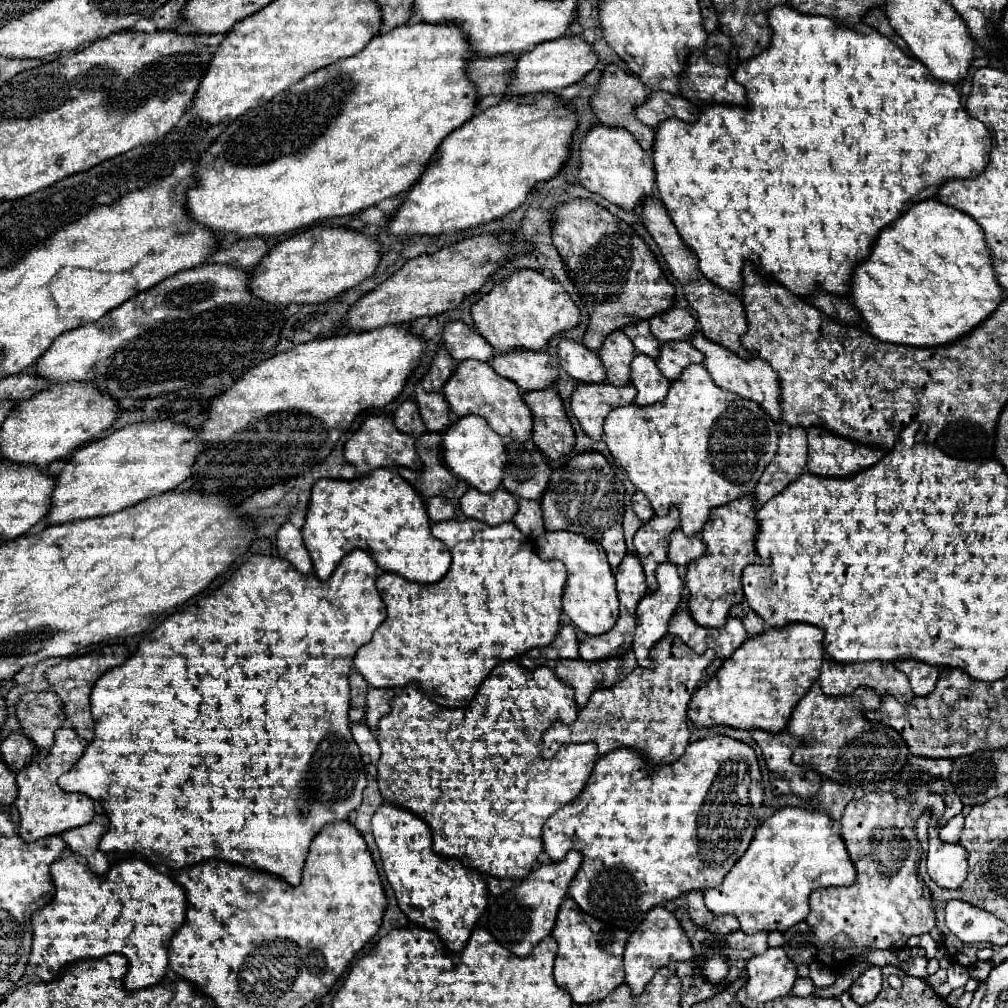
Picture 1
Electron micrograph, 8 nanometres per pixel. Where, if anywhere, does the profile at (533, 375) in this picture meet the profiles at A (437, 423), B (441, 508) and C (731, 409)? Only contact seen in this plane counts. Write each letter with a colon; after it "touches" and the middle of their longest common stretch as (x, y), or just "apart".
A: apart
B: apart
C: apart

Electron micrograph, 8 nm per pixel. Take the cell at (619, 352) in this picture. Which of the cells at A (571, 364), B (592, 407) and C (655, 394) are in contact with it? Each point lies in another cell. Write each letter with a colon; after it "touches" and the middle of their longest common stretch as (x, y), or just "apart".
A: touches (603, 366)
B: touches (616, 385)
C: touches (630, 367)

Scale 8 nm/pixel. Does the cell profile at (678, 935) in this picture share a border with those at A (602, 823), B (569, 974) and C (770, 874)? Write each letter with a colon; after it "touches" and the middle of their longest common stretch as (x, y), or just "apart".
A: touches (645, 916)
B: touches (622, 958)
C: apart

